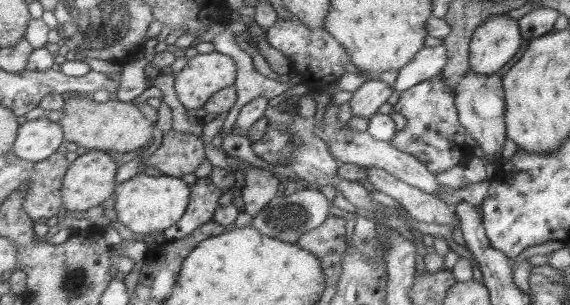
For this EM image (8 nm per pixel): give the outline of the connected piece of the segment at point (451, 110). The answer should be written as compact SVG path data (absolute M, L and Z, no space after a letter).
M442 71L431 78L400 91L394 110L405 117L405 125L392 138L390 143L401 152L414 156L433 174L445 172L452 166L461 165L464 145L455 142L455 136L464 136L466 131L460 125L456 107L452 100L453 93L444 83Z

